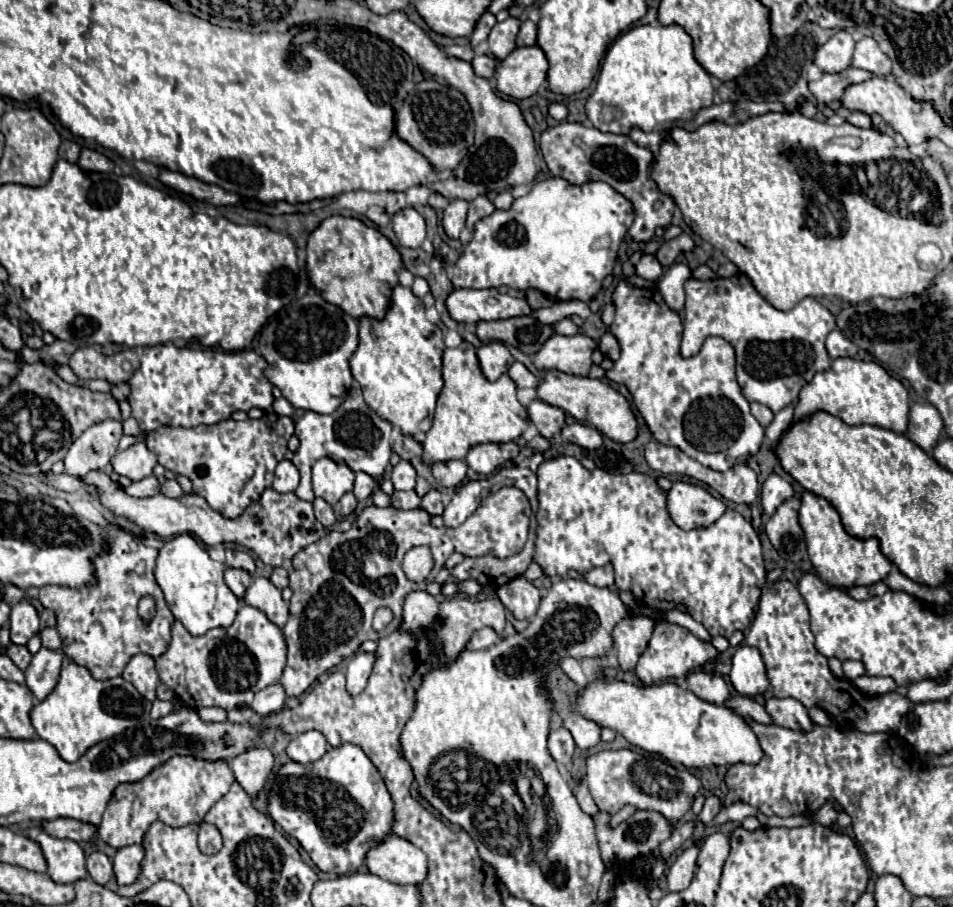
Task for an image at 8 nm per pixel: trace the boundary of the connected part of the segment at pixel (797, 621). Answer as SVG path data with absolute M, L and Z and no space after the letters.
M778 580L770 588L764 588L756 616L750 624L750 632L744 638L748 646L756 646L762 652L768 668L772 694L776 698L796 698L806 708L818 706L840 726L858 732L888 732L896 730L900 718L908 712L910 702L898 692L886 692L880 696L868 696L850 680L838 680L830 668L826 656L814 648L814 634L810 632L808 608L790 580Z

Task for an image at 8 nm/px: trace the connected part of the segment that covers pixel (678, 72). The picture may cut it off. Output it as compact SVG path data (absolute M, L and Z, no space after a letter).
M636 26L624 34L620 34L614 44L608 48L606 56L604 56L604 62L602 62L602 68L600 68L600 76L598 76L598 82L596 82L596 88L592 92L592 96L588 98L586 102L586 116L588 120L592 122L592 126L596 126L598 130L602 132L612 132L612 134L628 134L632 128L640 128L642 132L652 132L656 128L656 124L662 124L662 122L672 122L672 120L692 120L696 116L698 110L706 108L706 106L712 106L714 102L714 88L712 88L712 82L710 82L710 74L696 62L694 58L694 50L692 50L692 38L684 32L682 26Z

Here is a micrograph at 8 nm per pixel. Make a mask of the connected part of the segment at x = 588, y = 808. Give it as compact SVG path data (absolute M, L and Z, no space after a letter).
M580 782L580 786L578 786L578 790L574 792L574 796L576 796L582 812L586 812L586 814L590 814L590 816L594 816L594 814L598 812L598 806L594 804L594 800L592 800L592 796L590 796L590 792L588 792L588 786L586 786L584 782Z

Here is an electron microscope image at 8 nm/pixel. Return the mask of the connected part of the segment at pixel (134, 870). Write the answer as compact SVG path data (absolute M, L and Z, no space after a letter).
M136 844L116 850L112 864L114 864L114 874L116 874L116 880L120 886L132 884L138 878L142 858L144 858L144 848L136 846Z

